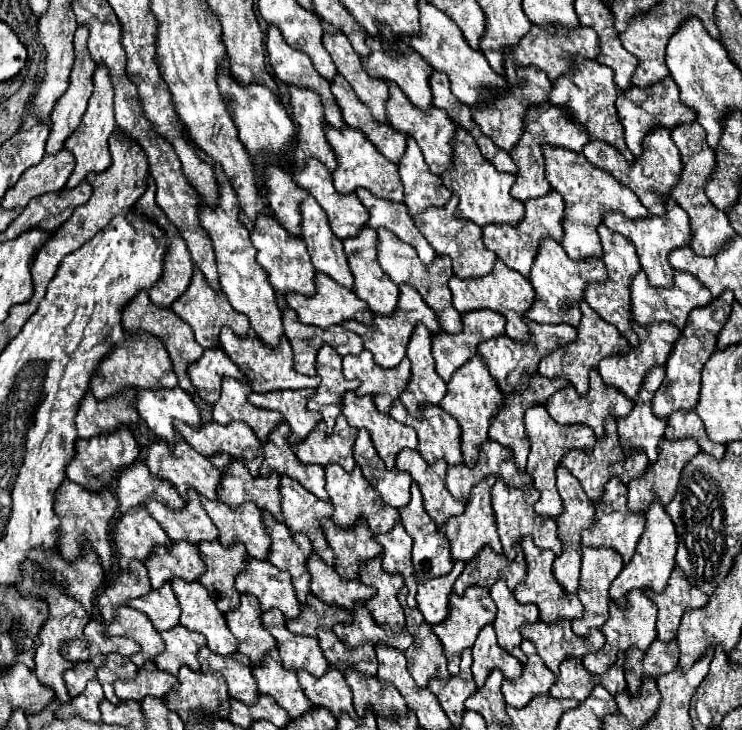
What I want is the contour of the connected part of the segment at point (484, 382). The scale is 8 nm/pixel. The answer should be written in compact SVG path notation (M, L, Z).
M476 354L474 358L470 358L464 366L460 366L452 378L446 384L446 394L440 400L440 408L444 412L448 412L450 416L456 418L456 422L460 424L460 450L464 456L464 462L468 466L472 466L476 462L476 454L478 454L478 446L482 442L486 442L488 438L488 426L490 426L490 418L492 414L496 414L496 410L500 410L500 402L502 402L504 394L502 390L496 386L496 380L492 378L492 374L488 372L484 358L480 354Z

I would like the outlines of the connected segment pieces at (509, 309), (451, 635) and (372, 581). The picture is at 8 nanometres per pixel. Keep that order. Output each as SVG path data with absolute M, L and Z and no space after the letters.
M500 258L496 260L494 268L490 274L482 276L482 278L468 278L468 280L460 280L456 276L452 276L448 280L448 286L452 290L454 296L454 308L458 312L470 312L470 310L480 310L480 308L490 308L500 312L506 318L506 332L510 338L514 340L528 340L528 328L522 322L522 316L526 314L526 310L532 306L534 302L534 290L528 278L524 278L520 272L508 268Z
M470 586L468 590L464 590L462 596L458 594L450 594L448 596L448 616L444 622L434 626L434 632L438 634L442 646L444 646L444 656L448 660L448 670L450 674L458 674L458 666L460 666L460 654L464 648L470 648L472 642L476 640L478 632L486 626L492 624L496 618L496 604L490 598L490 590L484 586Z
M376 556L368 564L364 564L360 580L376 588L376 594L366 600L366 608L372 612L374 620L382 628L404 628L404 612L400 602L396 600L398 590L404 586L400 574L386 574L380 566L380 558Z

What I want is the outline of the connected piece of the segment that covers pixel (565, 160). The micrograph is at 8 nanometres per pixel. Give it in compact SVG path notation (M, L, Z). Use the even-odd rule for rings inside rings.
M542 144L542 154L546 162L546 180L554 190L558 190L564 196L564 238L562 238L562 248L572 260L584 260L584 258L600 258L602 256L602 246L598 238L598 224L602 222L602 216L606 212L624 212L628 218L646 218L650 216L648 210L640 204L636 194L622 186L612 174L606 170L600 170L592 166L582 152L572 152L572 150L562 150L558 146Z

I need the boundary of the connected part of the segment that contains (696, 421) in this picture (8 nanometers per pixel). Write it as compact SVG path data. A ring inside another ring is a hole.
M676 410L672 418L668 418L668 426L664 432L666 438L696 438L702 452L708 452L716 458L722 458L726 446L712 442L700 422L700 416L694 410Z

